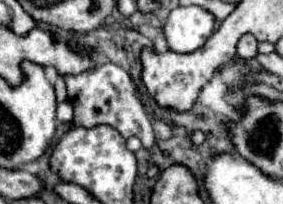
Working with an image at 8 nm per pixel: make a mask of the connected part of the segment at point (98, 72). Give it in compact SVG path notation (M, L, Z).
M107 60L103 66L95 66L93 70L85 70L81 74L65 74L63 78L67 84L67 100L75 110L75 124L81 124L85 128L109 124L117 128L123 138L137 136L143 142L145 150L151 150L155 146L155 132L149 116L137 98L131 76L123 68Z

